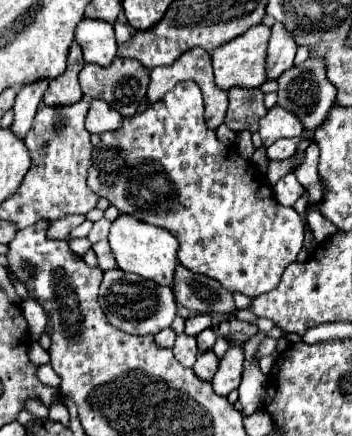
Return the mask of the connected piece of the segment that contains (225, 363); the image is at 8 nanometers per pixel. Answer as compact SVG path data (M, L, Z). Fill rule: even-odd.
M230 348L226 356L218 364L218 372L212 378L212 388L220 396L228 396L232 390L240 384L242 374L242 362L244 362L244 350L242 348Z

